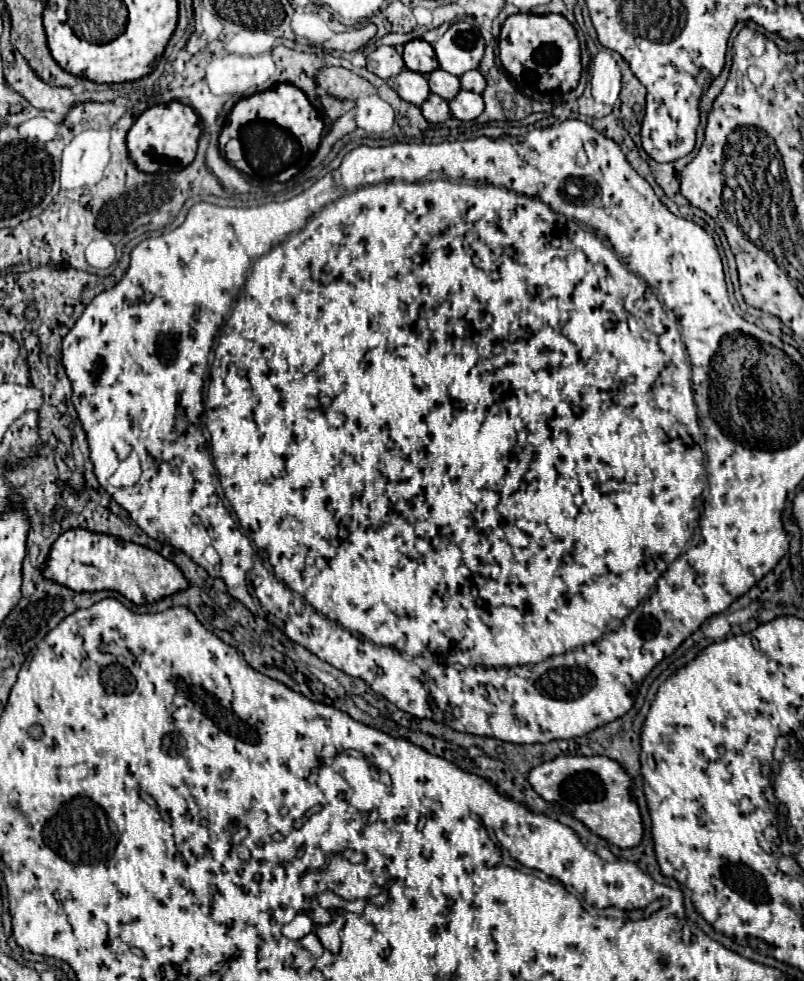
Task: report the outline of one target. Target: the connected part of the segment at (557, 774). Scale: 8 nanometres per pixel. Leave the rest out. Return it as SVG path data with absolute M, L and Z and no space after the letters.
M606 755L556 757L534 767L528 779L538 795L542 795L550 803L562 805L564 811L580 819L596 835L608 839L616 847L634 847L642 841L644 825L640 807L630 793L632 777L618 761Z

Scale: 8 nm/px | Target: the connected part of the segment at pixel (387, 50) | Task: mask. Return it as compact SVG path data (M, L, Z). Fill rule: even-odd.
M378 47L368 55L366 67L382 79L392 79L404 69L404 59L394 47Z

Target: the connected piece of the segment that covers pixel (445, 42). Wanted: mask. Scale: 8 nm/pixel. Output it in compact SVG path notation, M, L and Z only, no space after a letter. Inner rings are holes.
M458 21L434 43L440 69L460 77L466 71L478 69L484 57L484 39L476 25Z

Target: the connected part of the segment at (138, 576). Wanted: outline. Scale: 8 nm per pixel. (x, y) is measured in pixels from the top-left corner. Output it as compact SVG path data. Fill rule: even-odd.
M84 527L68 529L56 537L42 573L48 581L60 583L72 591L118 591L136 605L154 603L188 587L180 569L160 553Z

